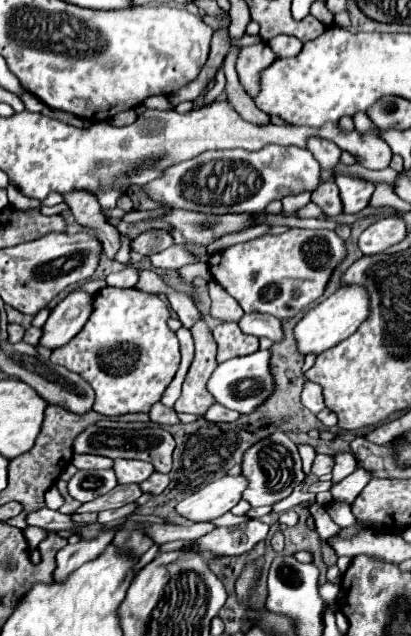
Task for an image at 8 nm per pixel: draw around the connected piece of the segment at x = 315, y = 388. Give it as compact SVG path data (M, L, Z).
M305 382L305 388L301 392L301 402L303 406L307 406L313 414L319 414L325 408L323 402L323 394L321 394L321 386L315 382Z

